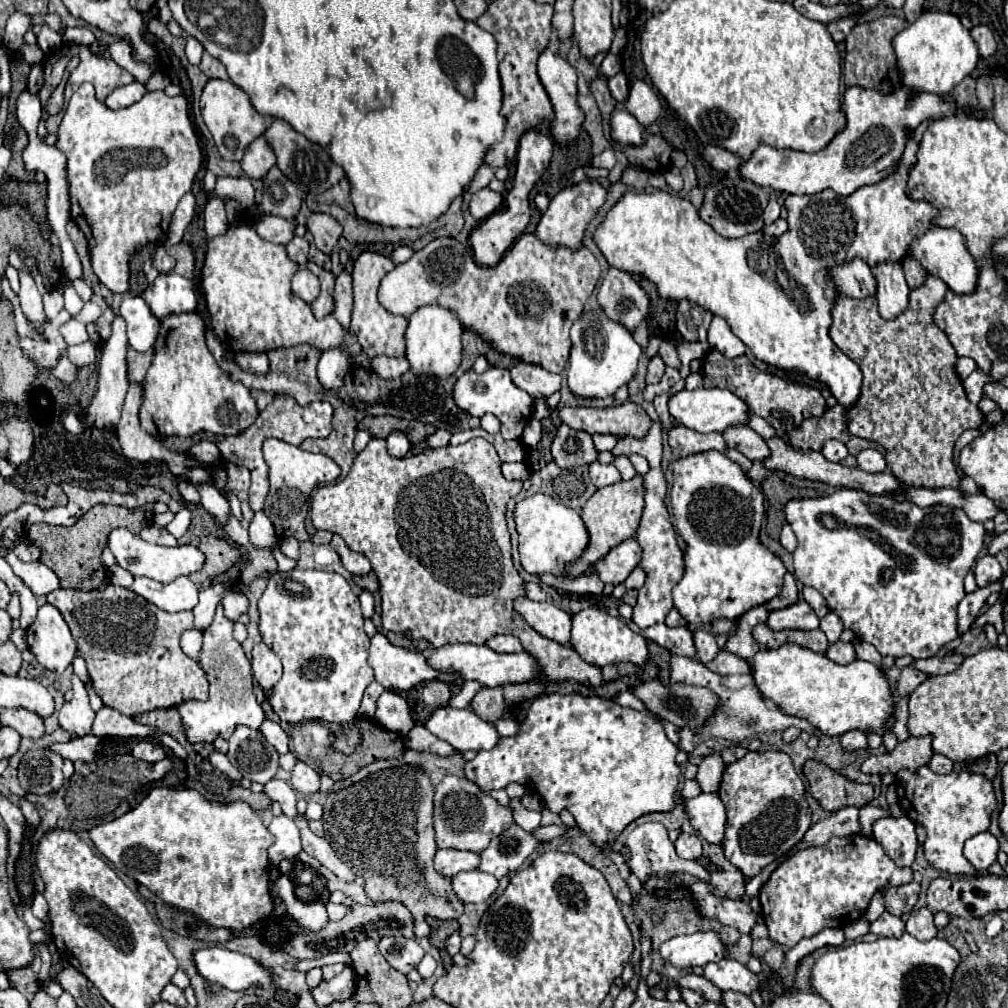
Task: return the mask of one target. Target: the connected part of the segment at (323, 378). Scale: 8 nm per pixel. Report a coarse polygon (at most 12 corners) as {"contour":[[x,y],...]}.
{"contour":[[340,349],[324,351],[318,379],[326,389],[342,387],[350,369]]}

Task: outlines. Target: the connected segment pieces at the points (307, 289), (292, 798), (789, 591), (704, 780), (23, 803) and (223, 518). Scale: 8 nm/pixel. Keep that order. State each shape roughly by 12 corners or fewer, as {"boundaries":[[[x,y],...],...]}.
{"boundaries":[[[300,265],[292,277],[292,291],[306,303],[320,293],[318,277]],[[270,779],[264,793],[278,801],[286,815],[298,815],[296,791],[280,779]],[[786,573],[780,595],[766,603],[768,611],[798,601],[796,581]],[[718,753],[702,757],[696,781],[704,793],[718,791],[724,761]],[[22,795],[18,805],[30,825],[40,823],[36,807]],[[196,485],[202,507],[224,527],[230,503],[210,485]]]}

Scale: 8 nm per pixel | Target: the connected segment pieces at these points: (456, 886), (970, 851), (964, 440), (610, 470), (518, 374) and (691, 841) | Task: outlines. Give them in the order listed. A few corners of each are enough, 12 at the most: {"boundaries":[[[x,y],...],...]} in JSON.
{"boundaries":[[[478,869],[452,877],[462,903],[482,903],[498,879]],[[990,831],[970,837],[964,857],[976,871],[996,861],[998,841]],[[979,429],[964,431],[954,447],[954,464],[958,468],[960,451],[976,437],[982,435]],[[590,465],[590,479],[600,487],[618,483],[622,477],[614,465]],[[524,361],[510,367],[516,387],[552,395],[560,375]],[[682,831],[674,845],[682,859],[698,859],[702,843],[696,833]]]}

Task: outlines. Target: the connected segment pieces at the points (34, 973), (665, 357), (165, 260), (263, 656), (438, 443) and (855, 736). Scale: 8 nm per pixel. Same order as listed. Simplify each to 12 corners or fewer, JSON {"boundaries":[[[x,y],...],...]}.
{"boundaries":[[[38,947],[30,965],[6,973],[28,1001],[40,989]],[[668,341],[660,343],[658,355],[666,365],[680,369],[678,353]],[[156,249],[154,267],[168,273],[176,267],[176,259]],[[266,643],[252,649],[252,673],[264,691],[280,679],[282,663]],[[438,429],[424,443],[428,449],[446,447],[452,433],[448,429]],[[858,729],[840,737],[846,751],[864,749],[866,733]]]}

